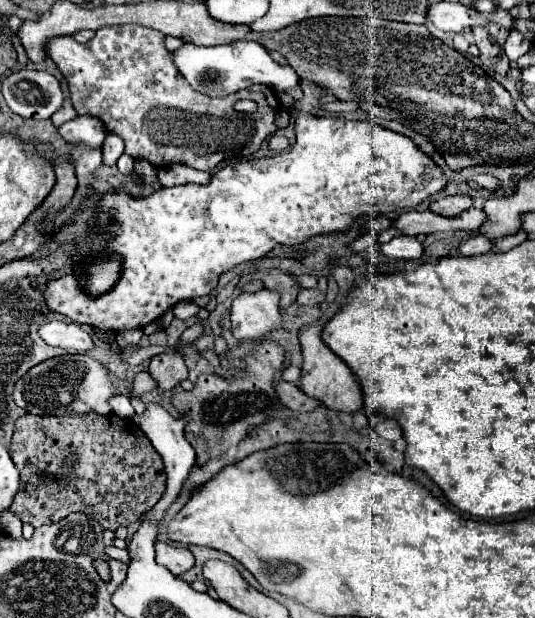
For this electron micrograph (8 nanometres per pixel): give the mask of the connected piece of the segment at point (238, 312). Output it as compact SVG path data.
M262 288L254 294L240 294L230 308L232 318L232 334L240 342L260 342L264 340L276 326L280 326L278 312L280 294L268 288Z

